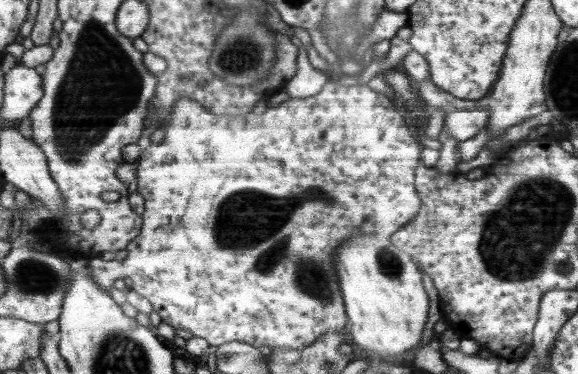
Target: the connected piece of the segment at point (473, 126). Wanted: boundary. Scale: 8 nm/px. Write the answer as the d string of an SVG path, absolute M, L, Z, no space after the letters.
M487 108L457 110L445 115L443 132L450 133L458 142L470 140L485 129L489 121L490 113Z

